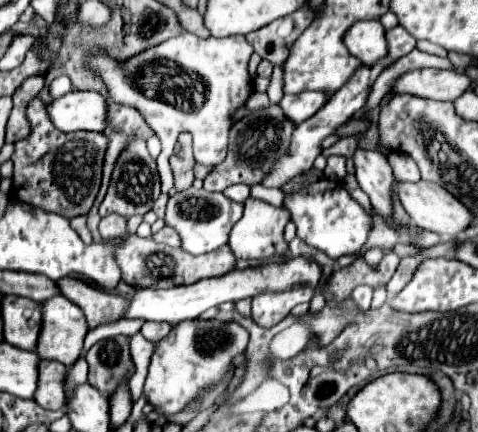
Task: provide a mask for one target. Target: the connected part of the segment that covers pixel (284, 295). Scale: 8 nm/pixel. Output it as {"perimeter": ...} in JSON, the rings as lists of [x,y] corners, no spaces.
{"perimeter":[[[296,288],[286,292],[264,292],[252,298],[252,316],[288,316],[300,302],[310,302],[316,288]]]}

